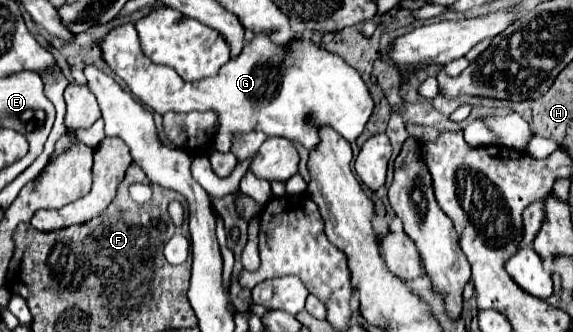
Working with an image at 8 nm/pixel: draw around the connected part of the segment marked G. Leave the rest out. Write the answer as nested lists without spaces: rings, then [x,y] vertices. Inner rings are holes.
[[[133,24],[111,30],[101,42],[101,50],[111,70],[125,80],[133,96],[137,96],[147,108],[159,114],[169,110],[215,110],[219,114],[215,148],[221,152],[229,150],[233,132],[251,130],[261,130],[269,137],[285,136],[291,142],[301,142],[305,148],[313,148],[319,142],[317,126],[321,124],[329,124],[347,142],[353,142],[363,132],[373,110],[373,100],[359,72],[347,66],[341,56],[331,54],[313,42],[305,42],[303,38],[293,42],[289,50],[283,50],[265,34],[255,36],[235,60],[221,66],[217,76],[201,82],[185,82],[173,68],[157,66],[145,58]],[[307,116],[313,118],[311,124],[307,124]]]

